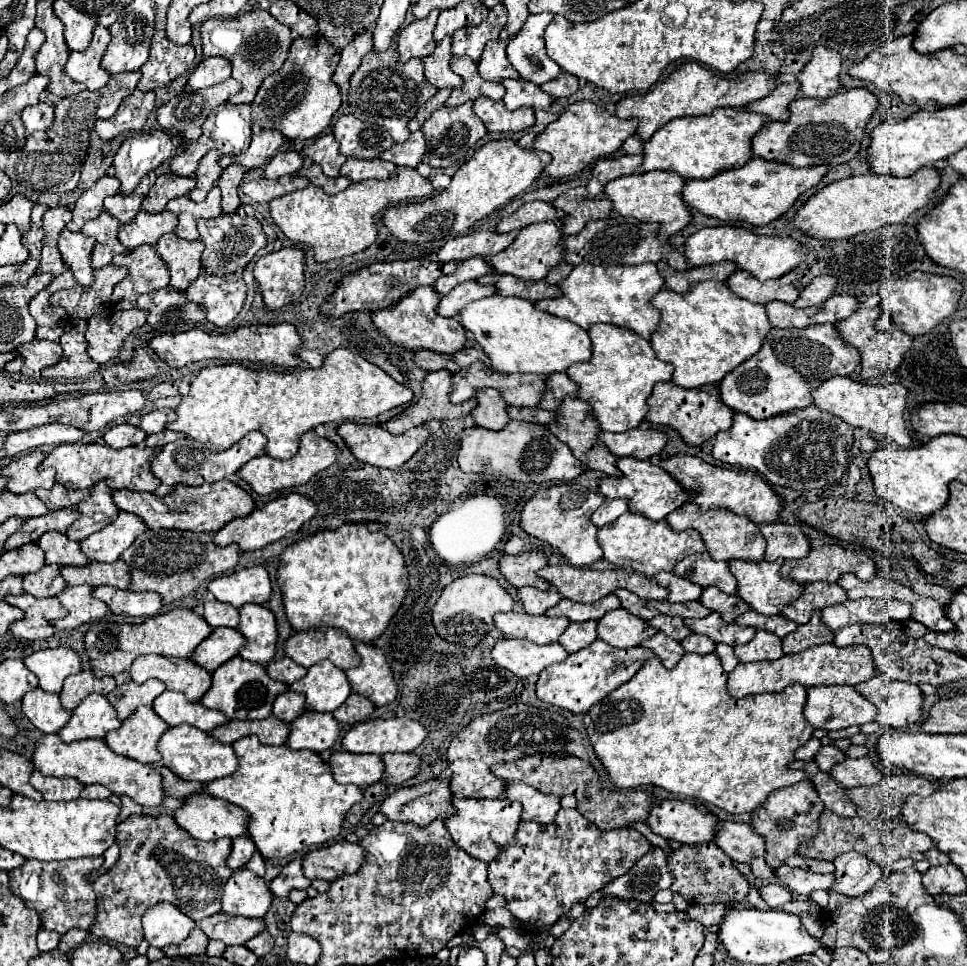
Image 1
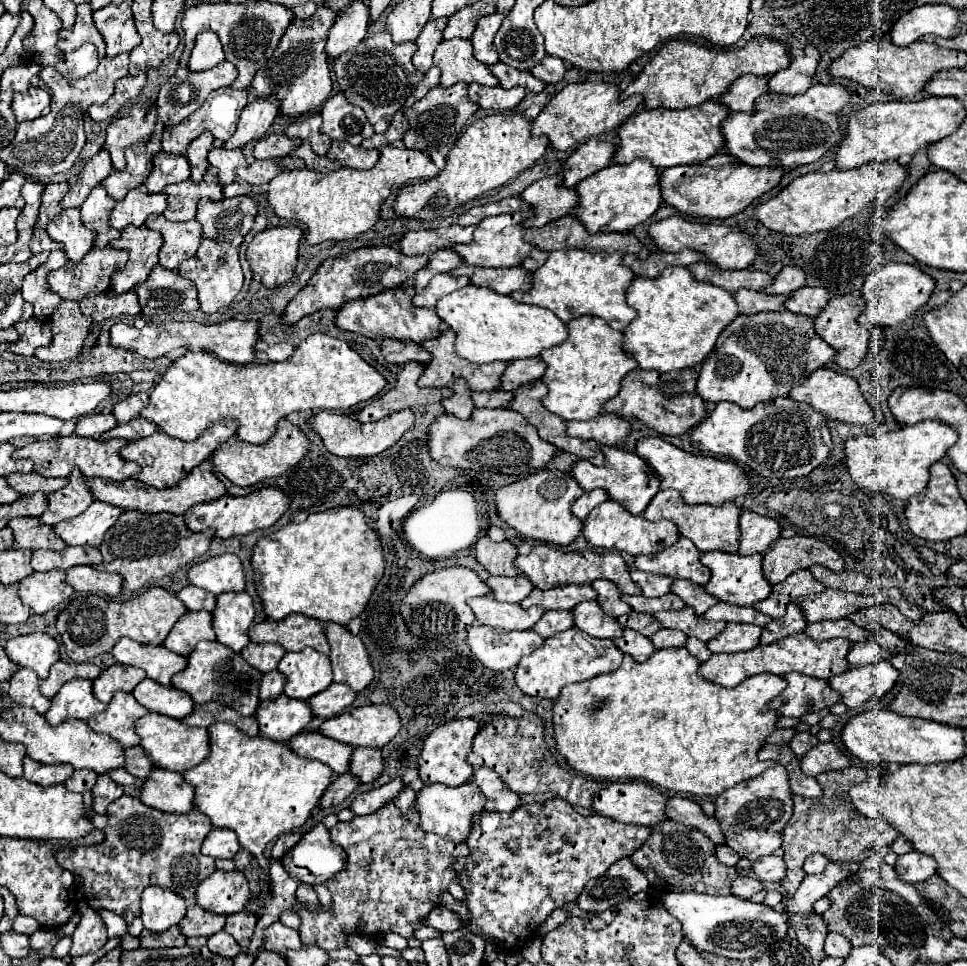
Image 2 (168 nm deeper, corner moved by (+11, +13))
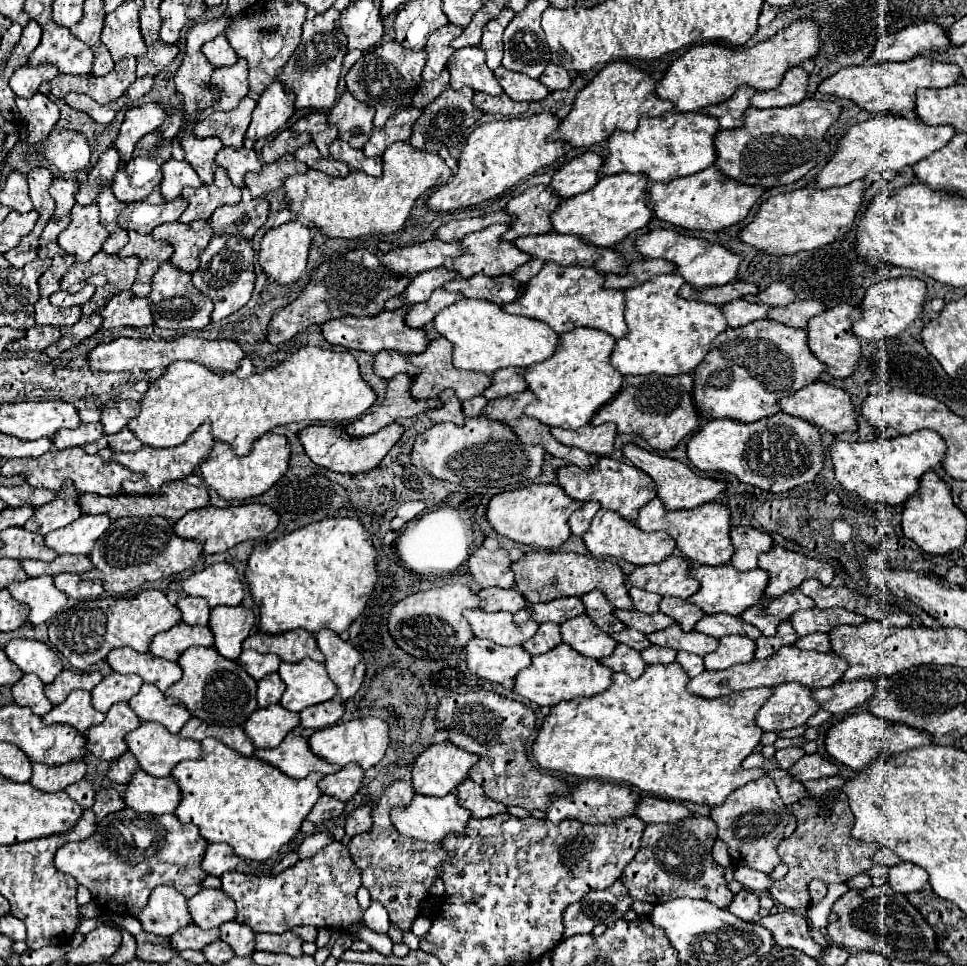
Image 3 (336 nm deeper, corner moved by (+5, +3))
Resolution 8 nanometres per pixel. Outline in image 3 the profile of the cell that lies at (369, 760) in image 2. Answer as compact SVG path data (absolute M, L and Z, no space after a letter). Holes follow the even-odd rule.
M346 764L340 772L330 774L322 780L322 794L334 796L342 802L348 802L356 796L356 792L362 786L362 778L364 778L364 768L358 764Z

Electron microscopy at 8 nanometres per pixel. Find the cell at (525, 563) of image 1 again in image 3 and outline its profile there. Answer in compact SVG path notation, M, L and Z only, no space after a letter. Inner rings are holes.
M478 548L468 560L468 568L482 588L490 588L490 586L512 588L514 574L510 566L512 566L512 560L508 556L508 550L502 550L502 548L496 552Z

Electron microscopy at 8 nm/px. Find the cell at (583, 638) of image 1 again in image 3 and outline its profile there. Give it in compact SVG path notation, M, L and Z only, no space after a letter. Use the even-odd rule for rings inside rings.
M546 622L546 624L540 624L538 632L534 634L534 638L526 640L522 646L528 654L536 656L536 654L544 654L548 650L552 650L554 646L558 646L562 642L562 636L560 636L560 626L558 624L552 624L552 622Z

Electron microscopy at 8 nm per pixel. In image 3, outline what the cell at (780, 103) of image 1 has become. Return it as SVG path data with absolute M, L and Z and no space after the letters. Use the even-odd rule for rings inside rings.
M744 84L736 90L736 94L730 100L716 104L716 106L708 106L706 112L710 116L716 116L722 128L738 128L744 122L744 112L752 106L750 100L754 94L756 94L756 90L748 84Z

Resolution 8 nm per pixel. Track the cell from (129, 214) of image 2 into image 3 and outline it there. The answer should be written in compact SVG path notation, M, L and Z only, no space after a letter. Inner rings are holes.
M154 190L154 194L150 194L148 198L130 202L118 216L118 226L124 230L136 230L138 234L150 234L152 228L164 222L178 220L184 210L186 210L184 198L166 202L160 196L160 192Z

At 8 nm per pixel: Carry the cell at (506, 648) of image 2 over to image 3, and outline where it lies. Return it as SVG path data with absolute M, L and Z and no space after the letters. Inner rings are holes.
M472 638L466 646L466 662L476 676L488 682L502 682L528 668L532 656L522 646L498 646L484 638Z

